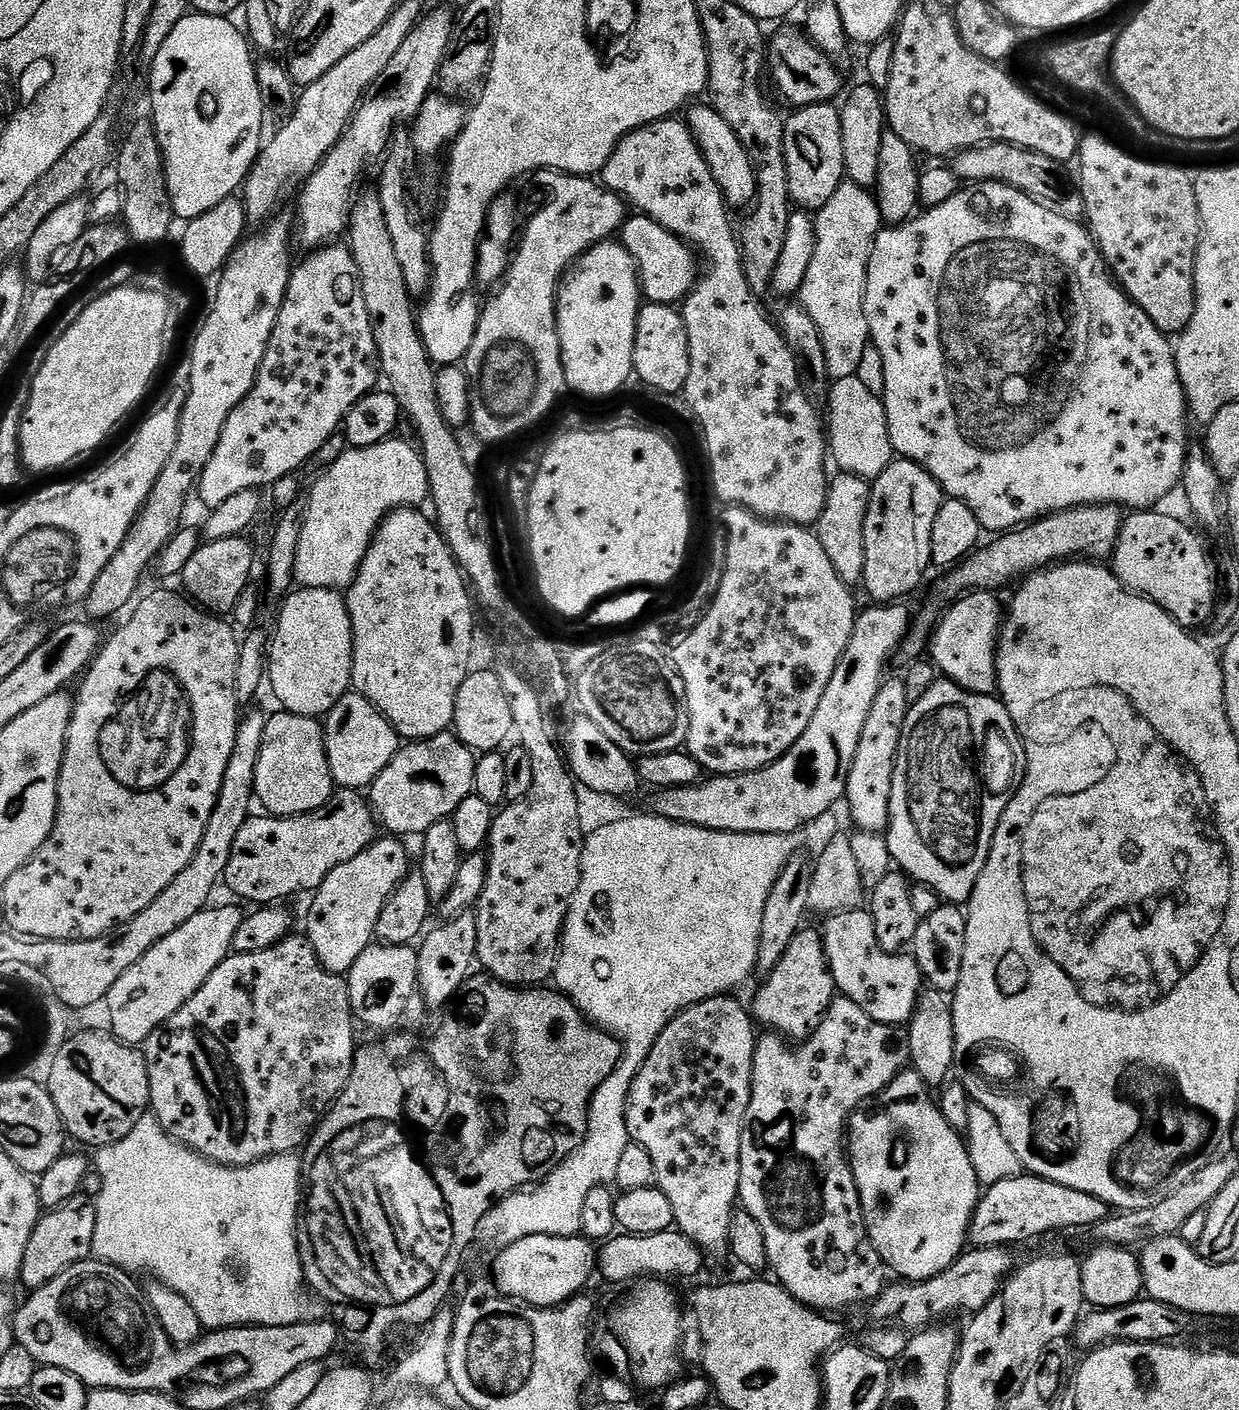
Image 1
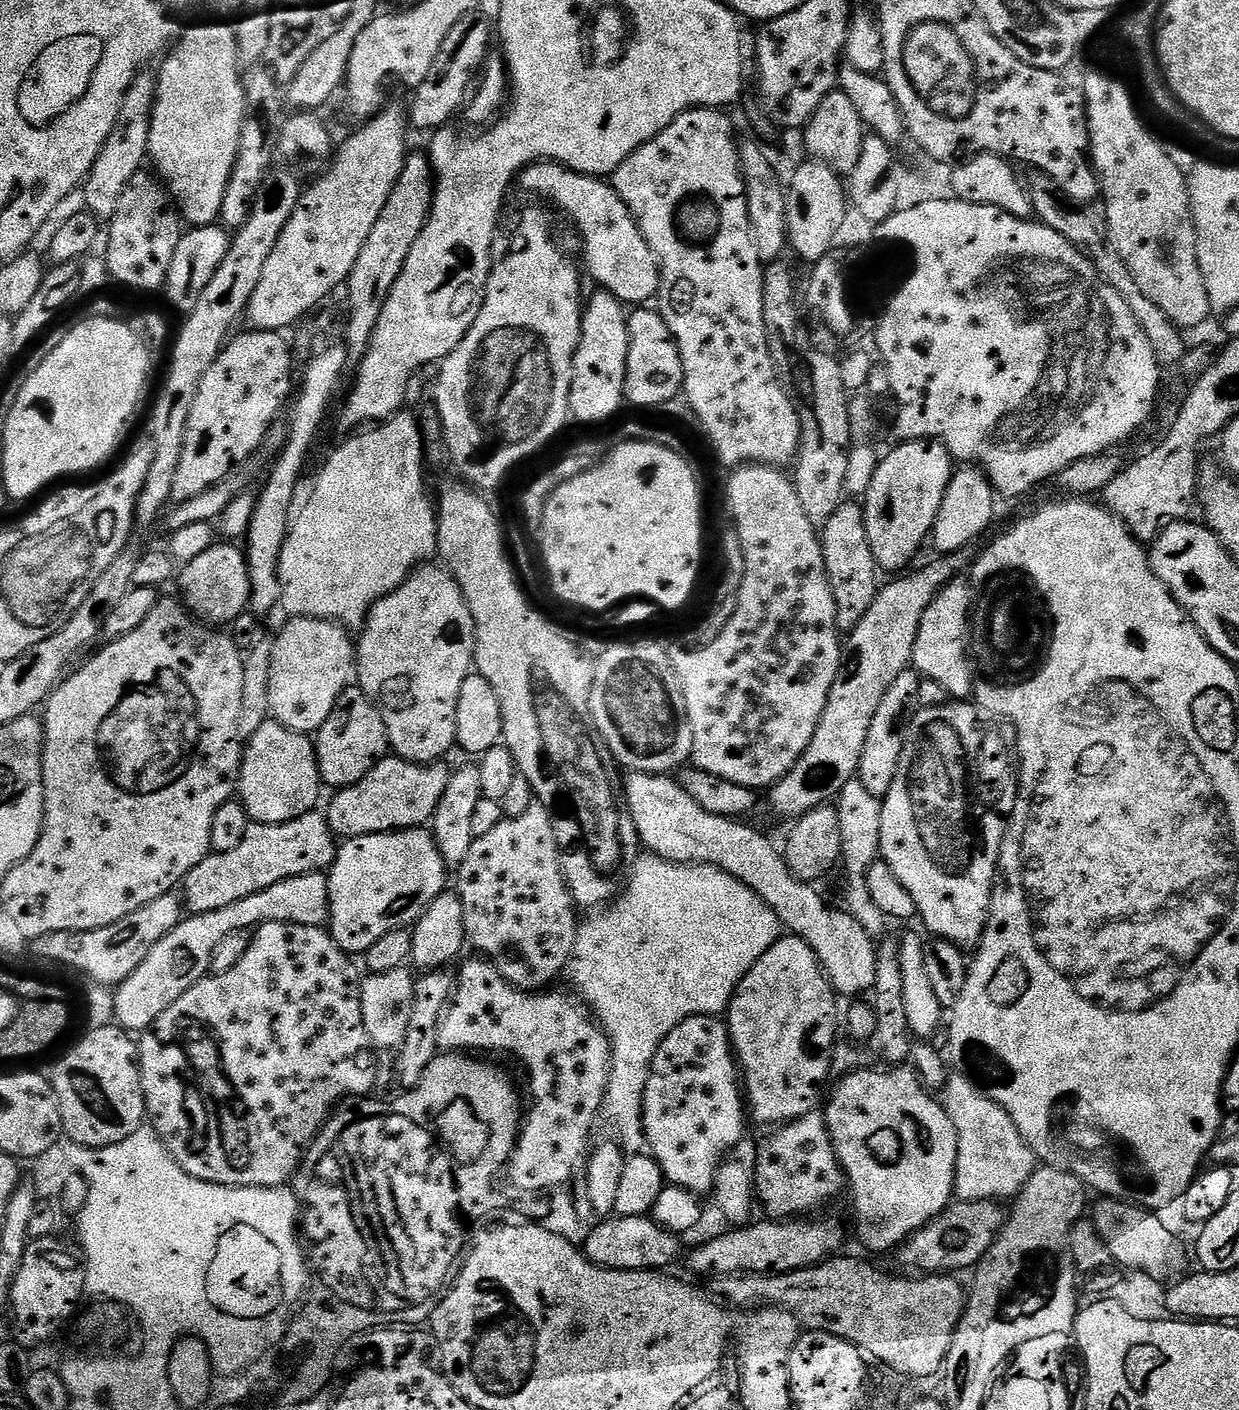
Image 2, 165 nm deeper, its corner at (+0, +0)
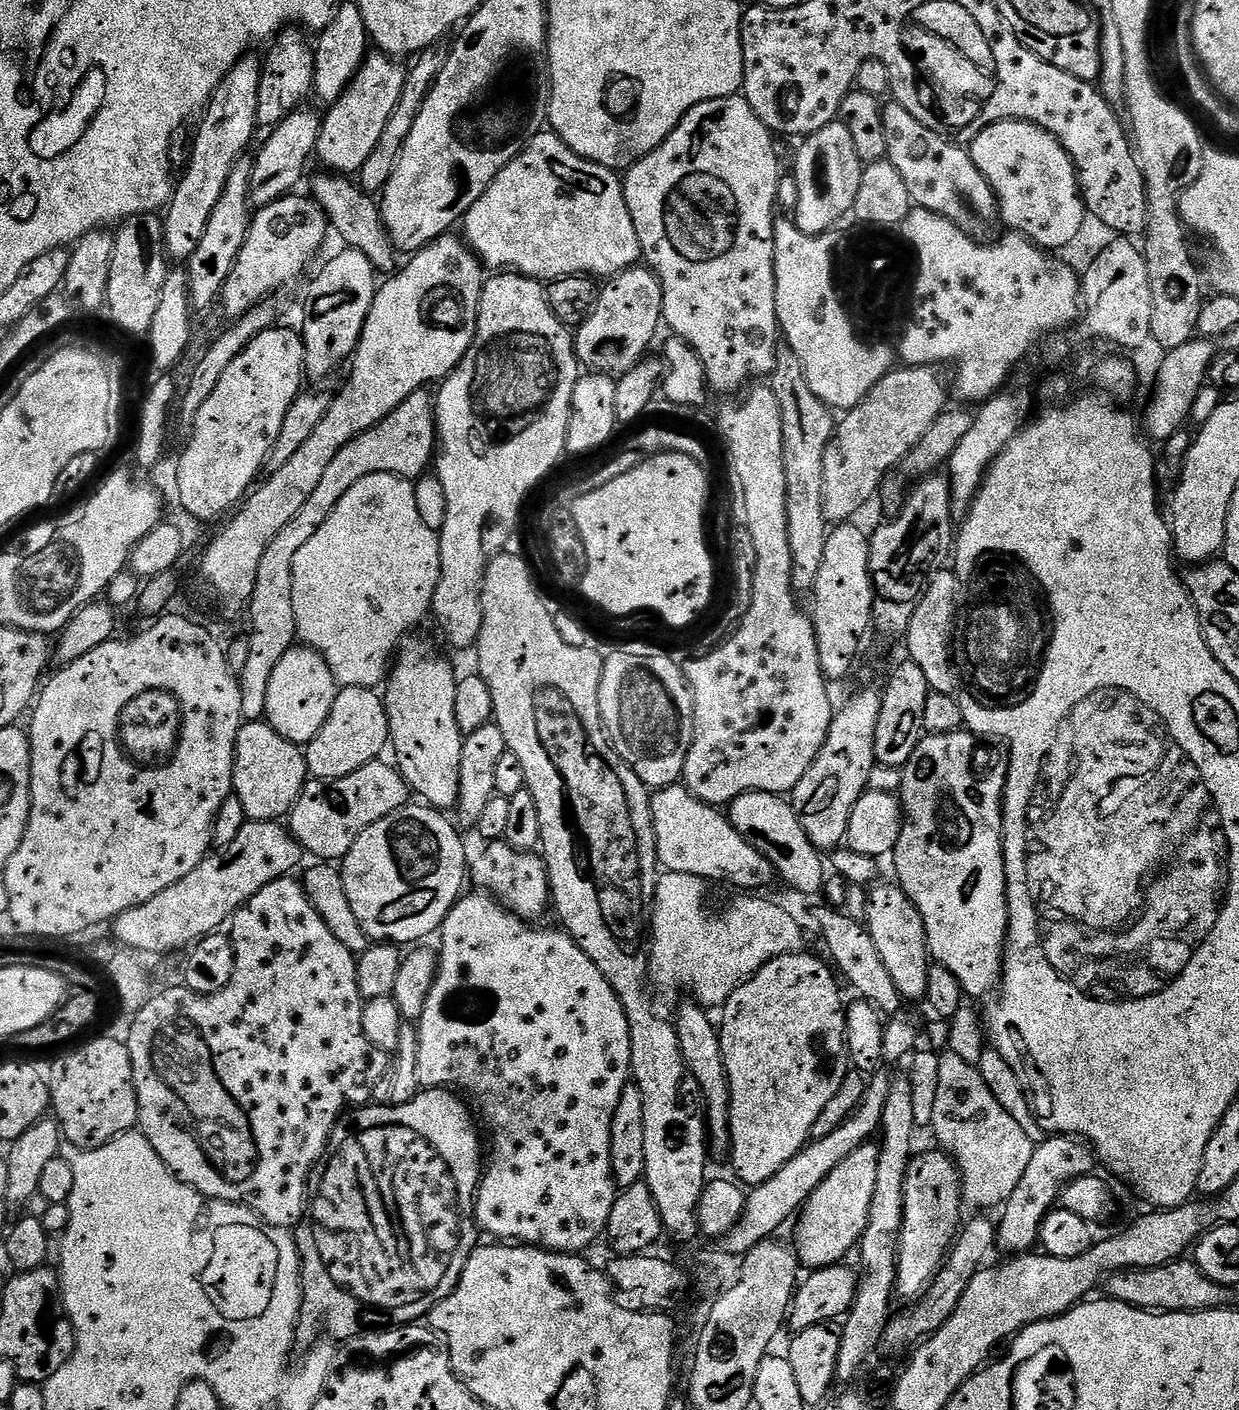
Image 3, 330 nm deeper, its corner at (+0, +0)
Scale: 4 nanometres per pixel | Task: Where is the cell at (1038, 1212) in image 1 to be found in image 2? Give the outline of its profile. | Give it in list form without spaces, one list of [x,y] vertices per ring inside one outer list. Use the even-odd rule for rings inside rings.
[[[991,1200],[952,1202],[944,1211],[933,1218],[924,1228],[920,1228],[913,1233],[898,1248],[900,1254],[901,1269],[915,1270],[920,1274],[960,1274],[963,1268],[975,1269],[980,1263],[980,1259],[990,1250],[990,1246],[995,1242],[996,1235],[1000,1233],[1000,1228],[1006,1219],[1005,1209],[1000,1209],[999,1203]]]

